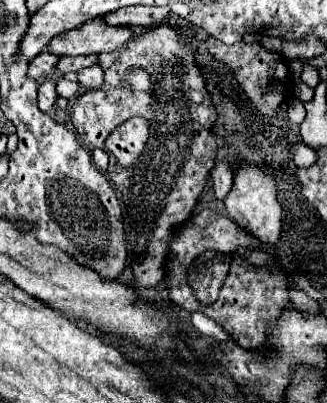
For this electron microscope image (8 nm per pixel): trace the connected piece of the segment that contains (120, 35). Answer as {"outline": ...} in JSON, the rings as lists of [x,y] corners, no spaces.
{"outline":[[[90,19],[88,23],[64,31],[56,35],[48,51],[58,57],[72,57],[72,55],[90,55],[90,53],[104,53],[120,49],[128,39],[132,37],[132,31],[128,27],[112,27],[106,25],[104,19]]]}

